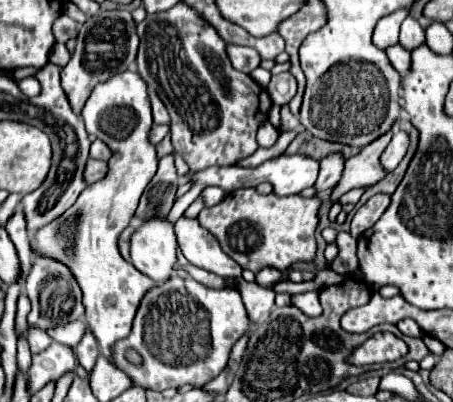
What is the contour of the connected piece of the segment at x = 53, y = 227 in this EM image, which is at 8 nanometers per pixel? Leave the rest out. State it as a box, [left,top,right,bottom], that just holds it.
[31,70,157,364]

